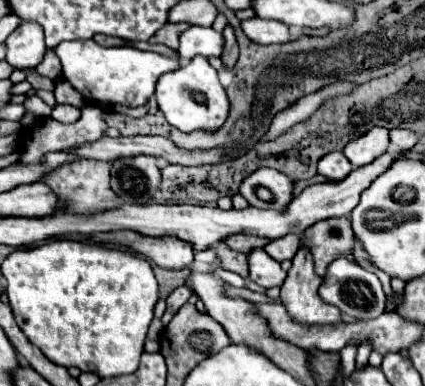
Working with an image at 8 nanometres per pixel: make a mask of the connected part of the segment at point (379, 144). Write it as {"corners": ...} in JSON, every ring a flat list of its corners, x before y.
{"corners":[[373,127,369,133,349,139,343,153,351,161,353,167,363,167,383,155,389,145,389,131,385,127]]}

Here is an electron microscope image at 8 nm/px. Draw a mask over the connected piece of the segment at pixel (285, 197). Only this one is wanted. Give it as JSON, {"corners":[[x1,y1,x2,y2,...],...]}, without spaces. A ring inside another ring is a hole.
{"corners":[[261,167,253,171,239,185,239,193,249,201,249,205,259,209,277,209,277,211,285,209,287,203,291,201,291,189,293,189,293,181,289,181,289,177,285,177,277,169,269,169,269,167],[257,187,267,187,273,193,273,201,261,201,255,195]]}

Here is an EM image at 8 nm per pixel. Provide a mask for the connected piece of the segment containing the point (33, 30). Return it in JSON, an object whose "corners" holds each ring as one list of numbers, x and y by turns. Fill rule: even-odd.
{"corners":[[21,21,21,25,7,37,7,61,15,69,37,67,45,55,45,39,41,25,35,21]]}

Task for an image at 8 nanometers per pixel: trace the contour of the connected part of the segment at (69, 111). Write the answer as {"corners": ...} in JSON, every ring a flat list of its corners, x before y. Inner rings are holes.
{"corners":[[55,105,51,117,57,119,59,123,73,123,81,117,81,111,79,107,73,107,73,105]]}

